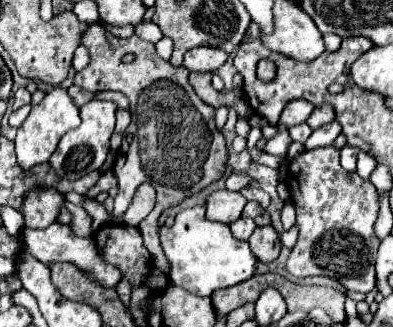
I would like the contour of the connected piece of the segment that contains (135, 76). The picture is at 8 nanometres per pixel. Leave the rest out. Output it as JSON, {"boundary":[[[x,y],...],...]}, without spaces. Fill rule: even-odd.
{"boundary":[[[93,23],[85,35],[83,35],[83,45],[89,49],[91,53],[91,61],[89,65],[79,71],[75,75],[75,85],[81,87],[81,89],[87,89],[91,93],[97,93],[97,91],[121,91],[129,97],[131,101],[131,123],[123,135],[123,145],[117,153],[117,161],[115,161],[115,175],[119,179],[119,193],[115,197],[115,209],[113,209],[113,217],[115,215],[121,215],[127,211],[131,199],[133,199],[133,193],[135,189],[145,183],[145,181],[151,181],[155,191],[157,191],[157,205],[155,209],[139,223],[139,231],[145,239],[145,247],[147,251],[151,253],[151,259],[153,259],[153,265],[163,271],[163,273],[169,273],[169,263],[165,259],[165,253],[161,249],[161,243],[159,243],[159,227],[157,227],[157,219],[159,215],[167,209],[167,207],[173,207],[173,205],[179,205],[185,197],[191,197],[195,193],[199,193],[201,189],[205,189],[207,185],[211,185],[213,181],[221,179],[221,175],[225,173],[227,165],[229,165],[229,153],[227,153],[227,143],[225,143],[225,137],[223,133],[215,127],[215,109],[205,105],[197,95],[195,91],[191,89],[189,85],[189,71],[185,67],[173,67],[169,61],[163,61],[157,53],[155,53],[155,45],[149,43],[149,41],[143,41],[141,37],[133,35],[131,39],[119,39],[115,35],[111,35],[109,31],[105,31],[101,25]],[[125,53],[133,53],[137,57],[135,63],[123,63],[121,57]]]}

